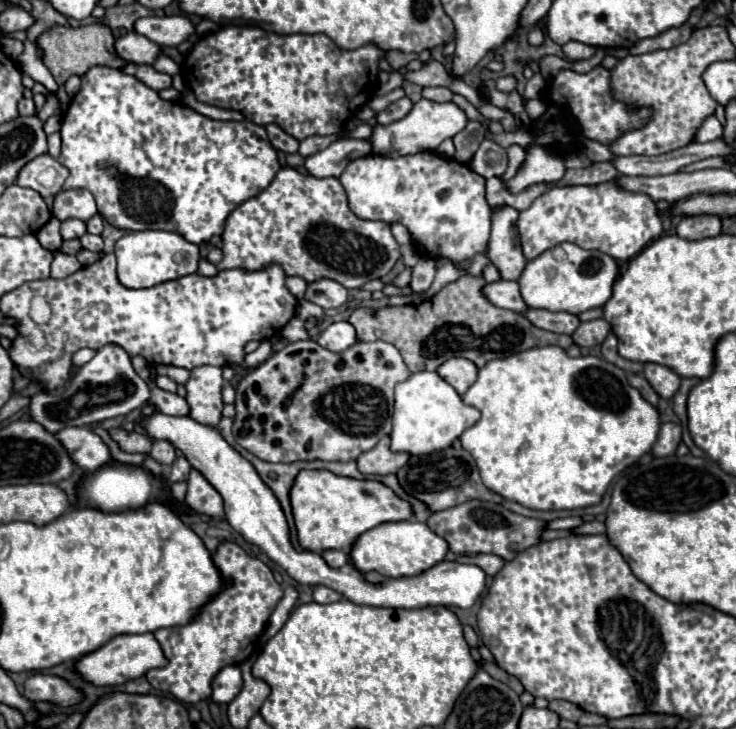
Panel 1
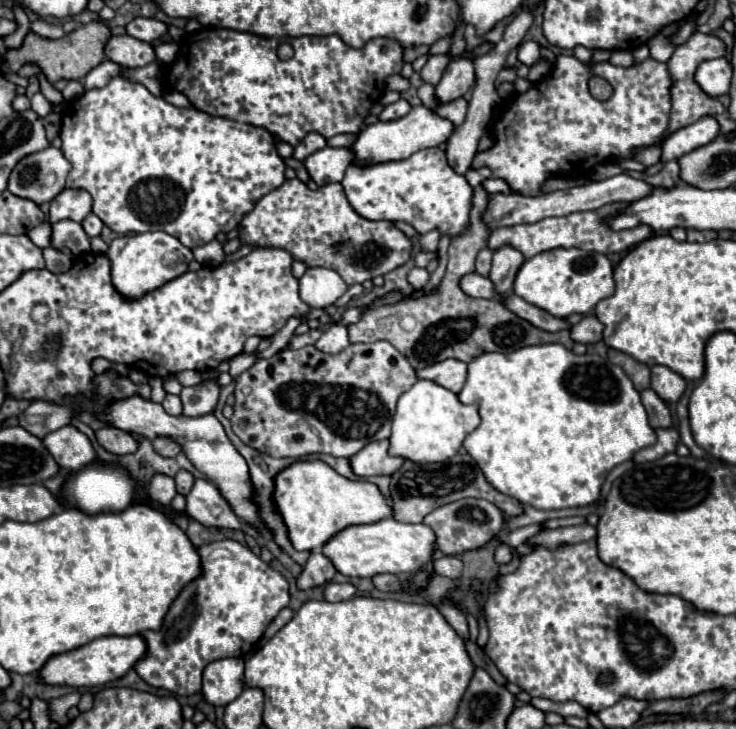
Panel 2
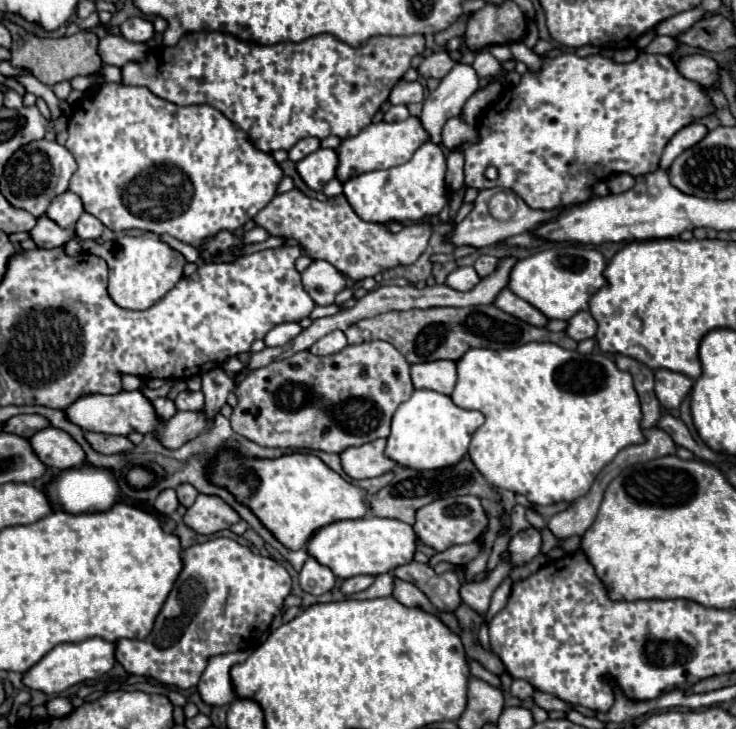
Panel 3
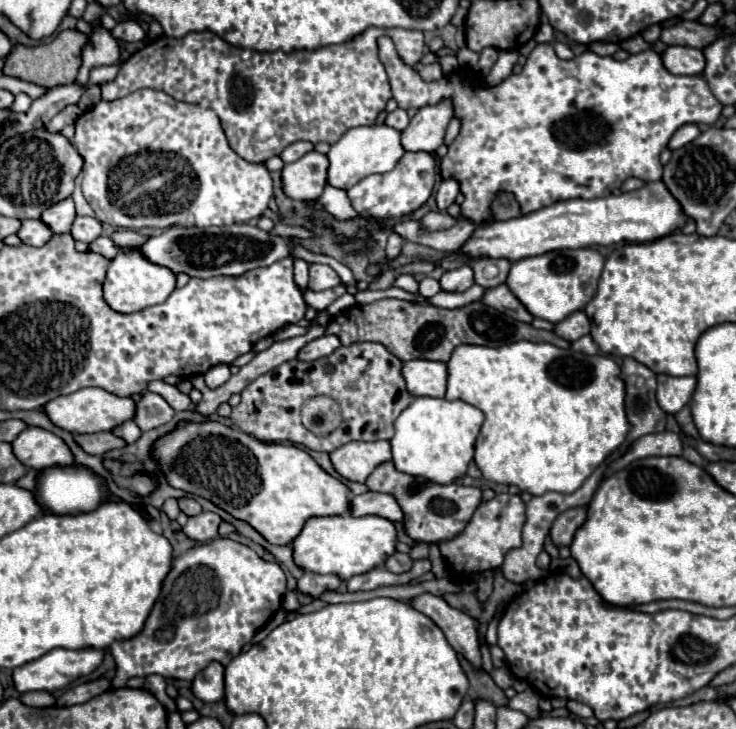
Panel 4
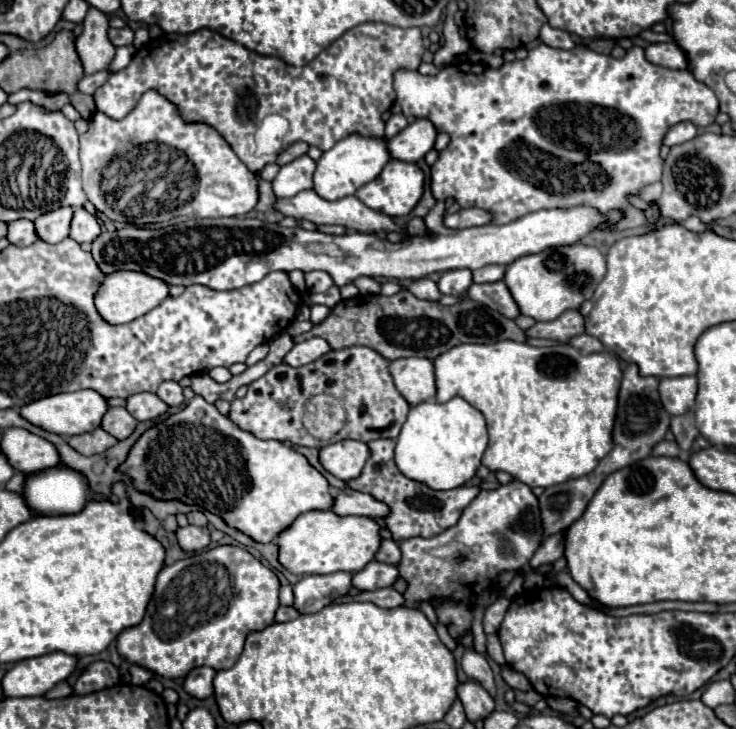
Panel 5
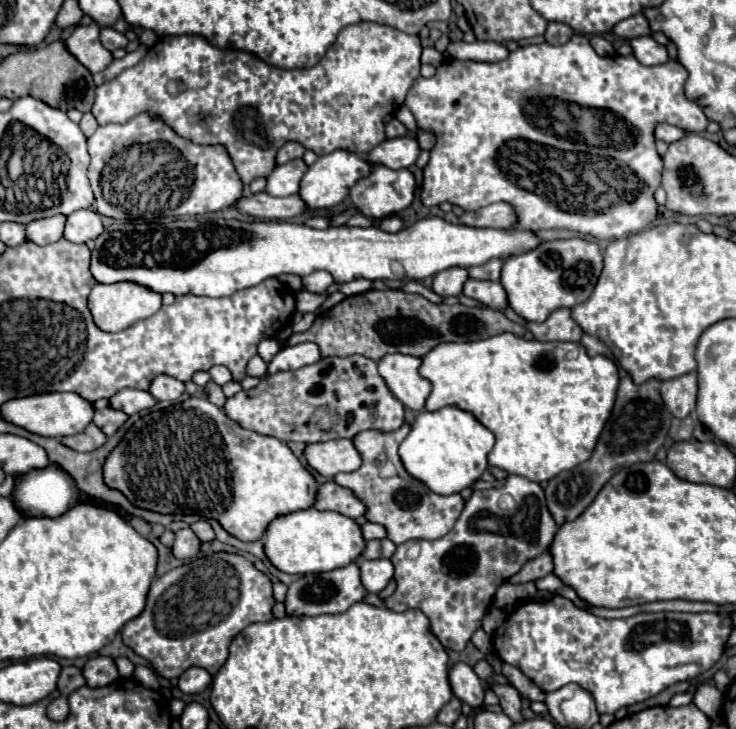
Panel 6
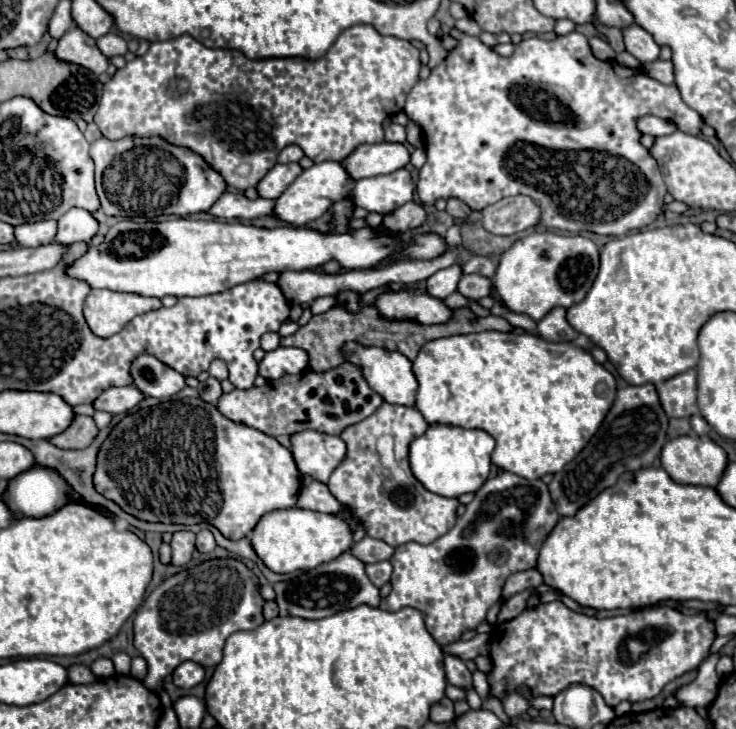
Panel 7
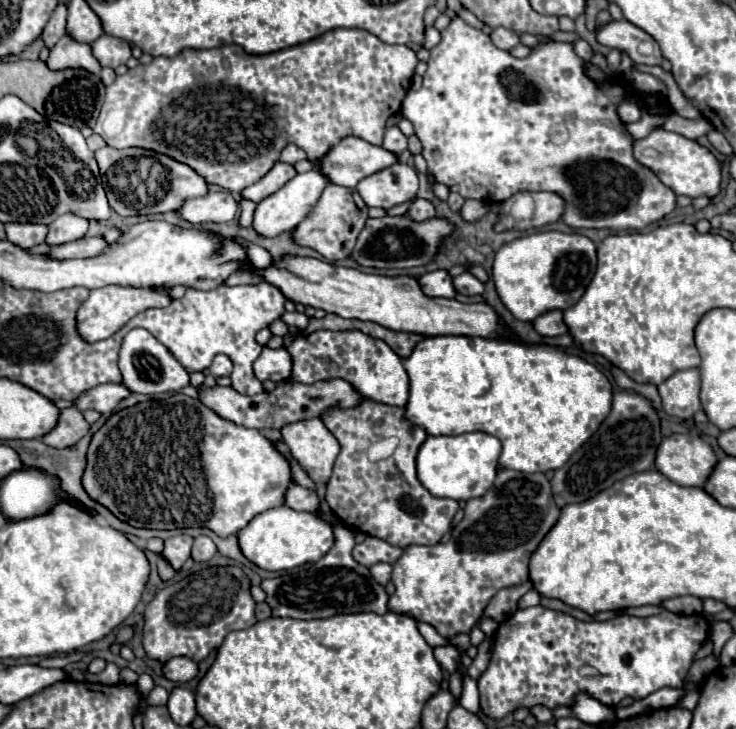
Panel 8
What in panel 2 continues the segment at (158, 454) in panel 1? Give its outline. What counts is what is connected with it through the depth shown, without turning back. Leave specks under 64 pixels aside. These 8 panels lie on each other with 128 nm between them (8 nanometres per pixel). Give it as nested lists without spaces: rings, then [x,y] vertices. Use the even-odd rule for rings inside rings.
[[[156,438],[154,442],[152,442],[152,446],[154,446],[154,450],[160,454],[160,456],[166,456],[166,458],[174,458],[174,456],[178,456],[182,450],[180,450],[180,446],[174,442],[174,440],[170,440],[170,438]]]

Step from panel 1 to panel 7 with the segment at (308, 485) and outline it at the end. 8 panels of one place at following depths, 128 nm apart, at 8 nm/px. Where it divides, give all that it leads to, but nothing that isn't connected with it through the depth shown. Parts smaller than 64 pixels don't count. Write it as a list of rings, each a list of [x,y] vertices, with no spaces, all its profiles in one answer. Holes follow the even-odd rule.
[[[170,398],[170,400],[166,400],[158,406],[152,406],[152,408],[138,408],[114,426],[114,430],[110,432],[110,436],[106,438],[106,442],[100,448],[98,466],[96,466],[96,474],[94,474],[94,486],[102,496],[116,502],[122,510],[126,510],[128,514],[132,514],[136,518],[142,518],[146,522],[164,522],[164,524],[200,524],[200,522],[208,522],[208,524],[216,526],[226,538],[242,540],[244,536],[248,536],[254,530],[254,526],[258,524],[258,520],[266,512],[296,506],[296,496],[300,492],[300,472],[296,468],[292,452],[288,448],[284,448],[276,438],[272,438],[272,436],[268,436],[268,434],[264,434],[256,428],[250,428],[250,426],[236,424],[236,422],[228,420],[226,416],[222,416],[218,412],[218,408],[214,404],[208,404],[202,398]]]

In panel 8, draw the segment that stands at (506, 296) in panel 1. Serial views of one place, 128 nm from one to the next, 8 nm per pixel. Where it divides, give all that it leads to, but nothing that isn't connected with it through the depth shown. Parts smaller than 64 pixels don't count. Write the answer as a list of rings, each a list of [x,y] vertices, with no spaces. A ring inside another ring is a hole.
[[[434,270],[424,274],[420,280],[420,286],[426,296],[442,296],[442,298],[454,298],[456,290],[452,284],[452,276],[446,270]]]

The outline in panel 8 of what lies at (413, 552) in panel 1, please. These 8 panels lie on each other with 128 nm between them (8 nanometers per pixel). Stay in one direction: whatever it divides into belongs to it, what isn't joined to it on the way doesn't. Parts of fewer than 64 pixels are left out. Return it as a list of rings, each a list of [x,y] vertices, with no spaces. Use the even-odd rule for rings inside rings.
[[[278,506],[250,520],[248,526],[238,532],[238,540],[248,560],[264,570],[276,572],[320,560],[334,544],[334,528],[320,514],[296,512],[288,506]]]

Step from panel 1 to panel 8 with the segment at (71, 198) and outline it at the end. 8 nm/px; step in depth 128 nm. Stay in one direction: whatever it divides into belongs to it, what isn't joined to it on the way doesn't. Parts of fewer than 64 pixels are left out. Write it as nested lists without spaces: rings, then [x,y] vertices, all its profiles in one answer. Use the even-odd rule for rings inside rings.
[[[6,224],[6,236],[20,248],[32,248],[44,244],[48,226],[44,224]]]

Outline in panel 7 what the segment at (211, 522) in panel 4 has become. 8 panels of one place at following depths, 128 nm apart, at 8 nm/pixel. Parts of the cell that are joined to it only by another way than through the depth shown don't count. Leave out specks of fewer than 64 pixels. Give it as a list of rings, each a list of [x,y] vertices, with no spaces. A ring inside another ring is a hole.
[[[182,530],[182,532],[174,532],[172,536],[172,564],[174,566],[182,566],[192,558],[194,552],[194,542],[196,542],[196,534]]]

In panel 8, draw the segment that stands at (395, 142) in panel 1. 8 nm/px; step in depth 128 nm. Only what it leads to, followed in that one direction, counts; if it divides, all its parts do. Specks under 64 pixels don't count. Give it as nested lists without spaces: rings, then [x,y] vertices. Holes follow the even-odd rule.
[[[312,168],[306,174],[296,174],[278,192],[274,192],[272,196],[264,198],[258,204],[256,214],[254,214],[254,230],[258,234],[264,234],[264,236],[278,236],[280,232],[294,230],[308,216],[308,212],[312,212],[312,208],[316,206],[316,200],[320,198],[320,194],[322,194],[322,190],[326,188],[328,182],[330,182],[328,176],[324,176],[324,172],[320,172],[316,168]]]

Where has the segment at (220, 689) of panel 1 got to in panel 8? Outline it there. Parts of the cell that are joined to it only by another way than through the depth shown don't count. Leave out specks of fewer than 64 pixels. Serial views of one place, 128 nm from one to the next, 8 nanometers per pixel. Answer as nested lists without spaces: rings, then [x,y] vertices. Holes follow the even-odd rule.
[[[184,656],[170,658],[164,664],[164,676],[172,682],[178,682],[178,684],[184,684],[184,682],[196,678],[196,674],[198,674],[198,664],[192,662],[190,658],[184,658]]]

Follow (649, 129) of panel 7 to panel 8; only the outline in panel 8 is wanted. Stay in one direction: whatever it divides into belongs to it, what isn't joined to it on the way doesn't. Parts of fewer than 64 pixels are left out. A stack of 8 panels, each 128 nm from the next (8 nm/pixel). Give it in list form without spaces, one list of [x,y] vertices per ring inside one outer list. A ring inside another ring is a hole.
[[[624,102],[624,104],[620,104],[620,106],[618,106],[618,112],[620,112],[620,118],[622,118],[626,124],[630,124],[630,122],[638,122],[638,120],[642,118],[640,108],[638,108],[636,104],[632,104],[632,102]]]

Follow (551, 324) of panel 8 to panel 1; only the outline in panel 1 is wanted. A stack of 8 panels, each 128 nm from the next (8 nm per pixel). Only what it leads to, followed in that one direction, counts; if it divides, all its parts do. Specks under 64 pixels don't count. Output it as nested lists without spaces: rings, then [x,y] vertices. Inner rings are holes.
[[[598,318],[598,320],[590,320],[590,322],[582,322],[576,332],[572,334],[574,342],[578,346],[596,346],[596,344],[602,344],[604,338],[608,336],[610,332],[610,324],[604,320],[604,318]]]

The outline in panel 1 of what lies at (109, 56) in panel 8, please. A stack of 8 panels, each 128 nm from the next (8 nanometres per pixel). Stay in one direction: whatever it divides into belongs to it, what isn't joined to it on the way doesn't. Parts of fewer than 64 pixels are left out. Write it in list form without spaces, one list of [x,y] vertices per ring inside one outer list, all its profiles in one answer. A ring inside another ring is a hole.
[[[148,16],[136,20],[136,32],[160,46],[178,46],[194,34],[194,24],[188,16]]]

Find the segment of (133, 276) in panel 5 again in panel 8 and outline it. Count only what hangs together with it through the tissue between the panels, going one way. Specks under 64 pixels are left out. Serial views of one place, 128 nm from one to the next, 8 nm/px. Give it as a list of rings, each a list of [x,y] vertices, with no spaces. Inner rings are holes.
[[[104,286],[90,290],[88,300],[78,310],[78,332],[86,342],[98,342],[116,334],[130,318],[148,310],[148,308],[164,308],[172,300],[156,290],[150,288],[122,288],[122,286]]]

